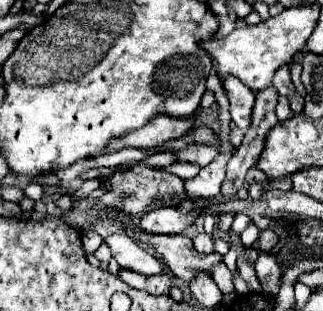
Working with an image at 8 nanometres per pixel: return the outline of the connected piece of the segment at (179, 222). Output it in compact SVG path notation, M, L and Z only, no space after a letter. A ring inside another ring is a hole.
M159 207L157 211L149 211L141 217L141 229L151 234L179 234L183 233L195 222L189 214L182 214L173 207Z

